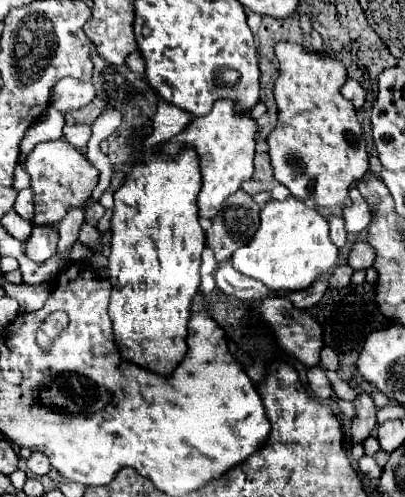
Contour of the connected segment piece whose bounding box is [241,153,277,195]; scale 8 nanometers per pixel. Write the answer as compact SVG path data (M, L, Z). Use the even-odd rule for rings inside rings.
M257 153L255 155L255 173L241 187L247 193L257 195L259 191L271 191L275 185L277 185L277 179L273 177L273 169L271 169L271 163L269 163L269 155L267 153Z

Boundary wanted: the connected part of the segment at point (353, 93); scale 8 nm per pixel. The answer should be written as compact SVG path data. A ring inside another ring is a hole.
M347 79L345 85L341 87L341 95L353 103L355 109L361 109L361 105L365 103L365 89L355 81L355 79Z

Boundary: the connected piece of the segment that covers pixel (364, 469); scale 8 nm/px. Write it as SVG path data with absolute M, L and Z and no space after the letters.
M363 455L359 459L359 471L369 479L369 481L377 481L381 477L381 467L375 463L373 457L369 455Z

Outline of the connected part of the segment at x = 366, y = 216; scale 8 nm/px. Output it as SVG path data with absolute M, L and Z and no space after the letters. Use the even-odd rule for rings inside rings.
M351 187L349 197L351 197L351 205L343 207L345 231L347 231L347 235L357 235L359 231L363 231L369 225L371 209L369 209L367 201L363 199L363 195L355 187Z

